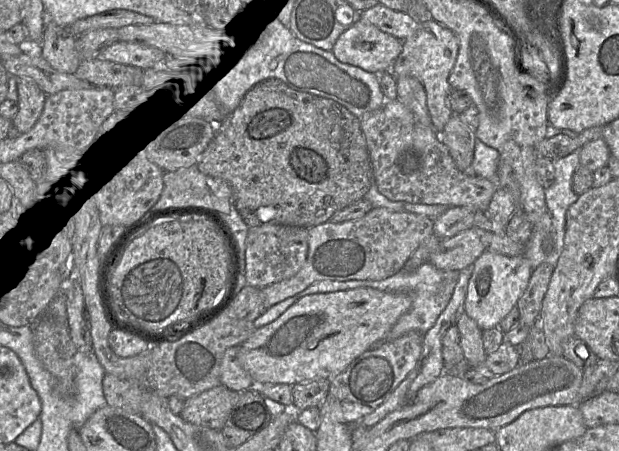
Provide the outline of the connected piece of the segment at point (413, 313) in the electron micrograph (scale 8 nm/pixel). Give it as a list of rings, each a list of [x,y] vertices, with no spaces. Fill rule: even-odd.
[[[426,262],[412,272],[400,270],[394,275],[380,280],[349,280],[349,281],[316,281],[300,293],[287,298],[270,308],[267,308],[264,314],[254,321],[254,327],[259,328],[276,320],[291,305],[300,298],[316,293],[330,293],[336,291],[345,291],[358,287],[371,287],[386,292],[407,292],[412,296],[412,305],[407,313],[402,315],[389,333],[389,340],[396,339],[407,332],[417,331],[424,335],[436,322],[441,312],[448,304],[454,288],[459,280],[459,272],[455,270],[439,270],[432,263]]]

